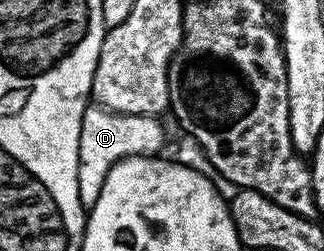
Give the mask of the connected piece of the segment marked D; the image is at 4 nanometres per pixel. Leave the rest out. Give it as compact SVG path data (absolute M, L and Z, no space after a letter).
M98 105L85 109L80 123L79 139L79 197L86 209L95 205L103 182L115 162L125 157L156 156L165 143L165 131L152 114L113 113Z

